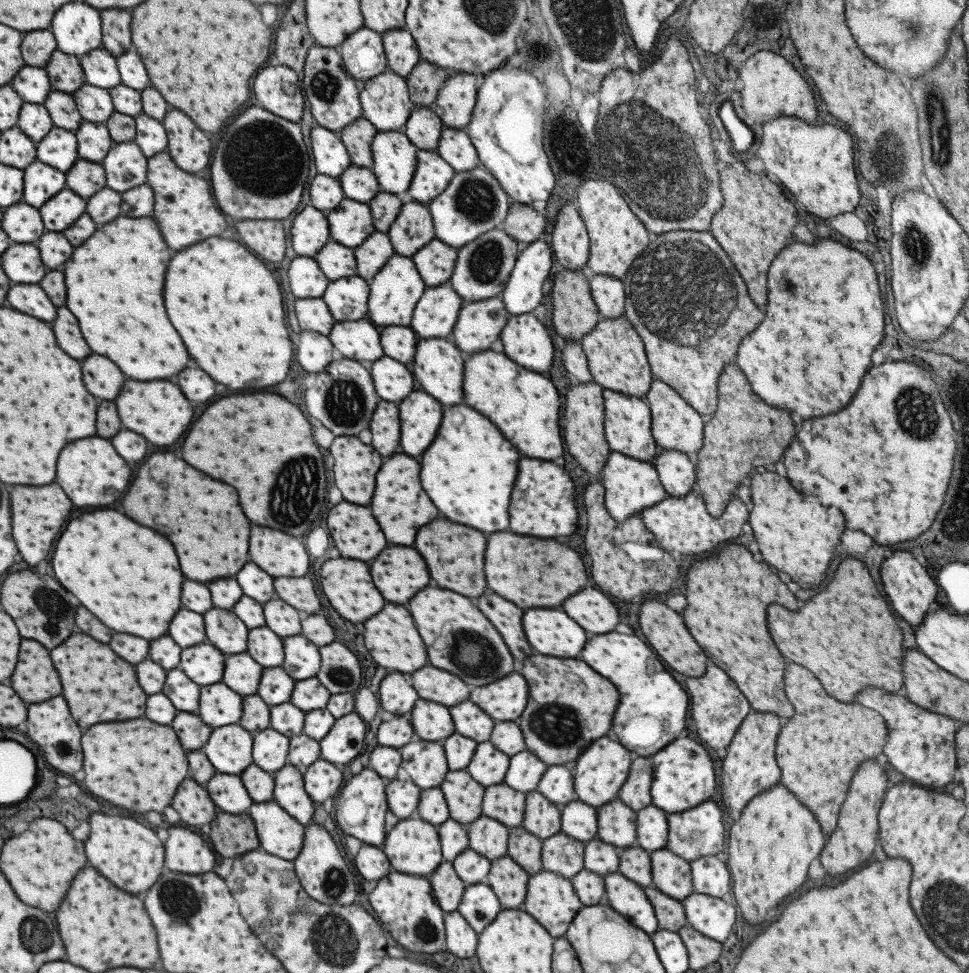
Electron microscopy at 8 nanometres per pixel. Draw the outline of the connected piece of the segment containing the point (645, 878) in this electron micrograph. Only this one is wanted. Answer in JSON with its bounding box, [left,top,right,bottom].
[618,846,652,886]

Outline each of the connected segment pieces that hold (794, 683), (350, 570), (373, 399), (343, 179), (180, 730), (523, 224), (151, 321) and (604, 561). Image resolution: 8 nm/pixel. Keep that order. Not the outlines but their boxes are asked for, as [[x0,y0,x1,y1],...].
[[775,662,887,834],[319,558,385,622],[305,357,379,436],[337,164,381,203],[169,712,211,750],[500,202,545,247],[63,218,187,380],[583,479,677,600]]

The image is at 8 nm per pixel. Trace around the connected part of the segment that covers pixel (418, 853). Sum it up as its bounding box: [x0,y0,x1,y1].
[381,815,442,877]

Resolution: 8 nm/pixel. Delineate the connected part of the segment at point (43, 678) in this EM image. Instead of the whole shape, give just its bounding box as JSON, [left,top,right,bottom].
[9,640,61,702]

